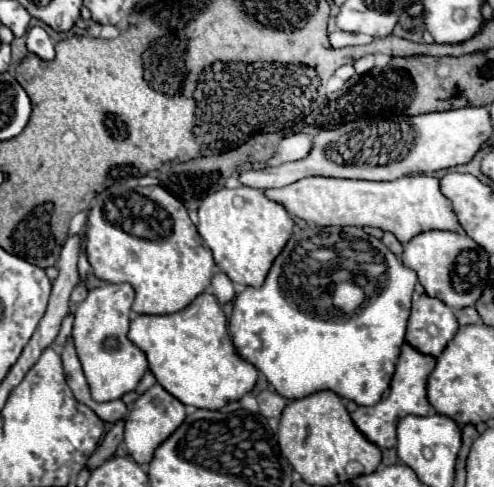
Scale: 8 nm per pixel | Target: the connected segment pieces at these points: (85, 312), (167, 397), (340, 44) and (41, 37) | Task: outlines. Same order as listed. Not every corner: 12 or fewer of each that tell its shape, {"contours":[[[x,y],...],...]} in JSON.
{"contours":[[[102,282],[75,310],[91,396],[117,400],[147,370],[127,338],[135,290]],[[151,386],[125,420],[125,446],[137,464],[185,420],[185,406]],[[355,32],[329,34],[333,48],[369,44],[373,38]],[[41,26],[29,28],[27,50],[55,58],[53,40]]]}

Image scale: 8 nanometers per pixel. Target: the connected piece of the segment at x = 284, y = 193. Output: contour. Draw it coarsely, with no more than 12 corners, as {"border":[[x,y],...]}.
{"border":[[307,176],[265,188],[317,226],[381,228],[401,244],[461,230],[439,178]]}

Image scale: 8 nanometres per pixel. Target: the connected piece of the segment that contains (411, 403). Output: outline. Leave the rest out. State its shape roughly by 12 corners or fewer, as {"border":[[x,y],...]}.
{"border":[[403,344],[391,394],[351,418],[379,448],[397,444],[397,422],[427,416],[435,358]]}

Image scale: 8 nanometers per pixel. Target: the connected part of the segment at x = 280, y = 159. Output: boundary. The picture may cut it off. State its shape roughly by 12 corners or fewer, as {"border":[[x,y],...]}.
{"border":[[307,134],[285,136],[265,166],[301,160],[311,150]]}

